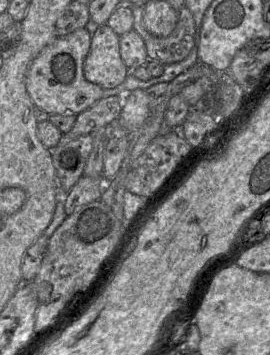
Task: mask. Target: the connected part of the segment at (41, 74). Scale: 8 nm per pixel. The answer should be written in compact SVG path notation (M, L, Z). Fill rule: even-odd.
M86 27L77 29L66 36L57 37L32 61L25 84L36 108L49 115L78 115L103 98L104 89L87 81L83 74L83 63L90 50L91 38Z

